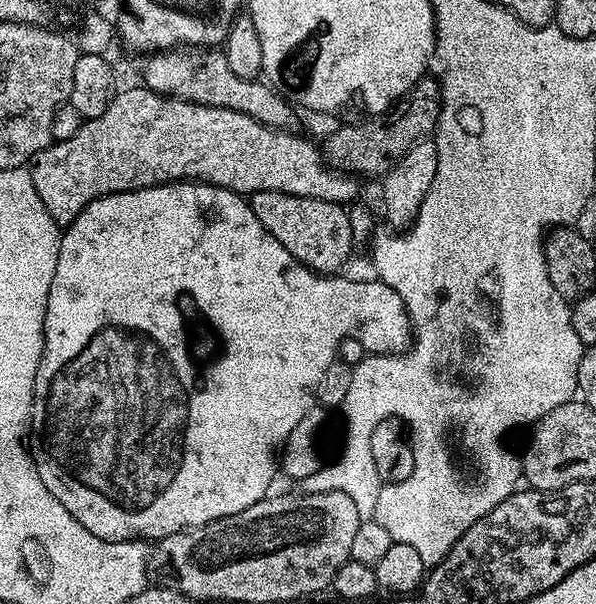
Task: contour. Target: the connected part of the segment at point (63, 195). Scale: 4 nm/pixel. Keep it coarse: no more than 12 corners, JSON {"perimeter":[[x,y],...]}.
{"perimeter":[[119,90],[29,164],[64,229],[197,181],[350,205],[319,144],[232,109]]}

